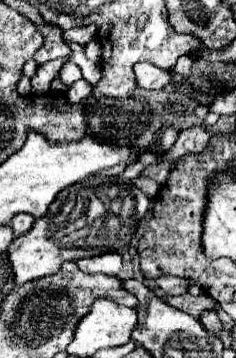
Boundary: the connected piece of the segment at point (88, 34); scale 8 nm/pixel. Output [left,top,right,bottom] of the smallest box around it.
[63,26,97,44]

